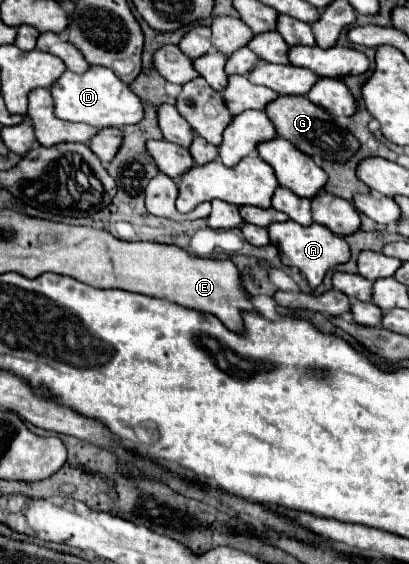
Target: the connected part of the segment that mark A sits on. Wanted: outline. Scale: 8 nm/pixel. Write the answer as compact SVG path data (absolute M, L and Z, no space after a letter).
M296 221L272 223L272 225L268 225L268 235L270 235L270 243L274 247L278 247L282 263L290 265L290 267L298 267L306 275L312 289L322 283L326 271L332 265L344 263L350 257L350 249L348 249L348 243L344 241L344 237L332 233L328 227L318 225L318 223L312 223L308 227L298 225Z

